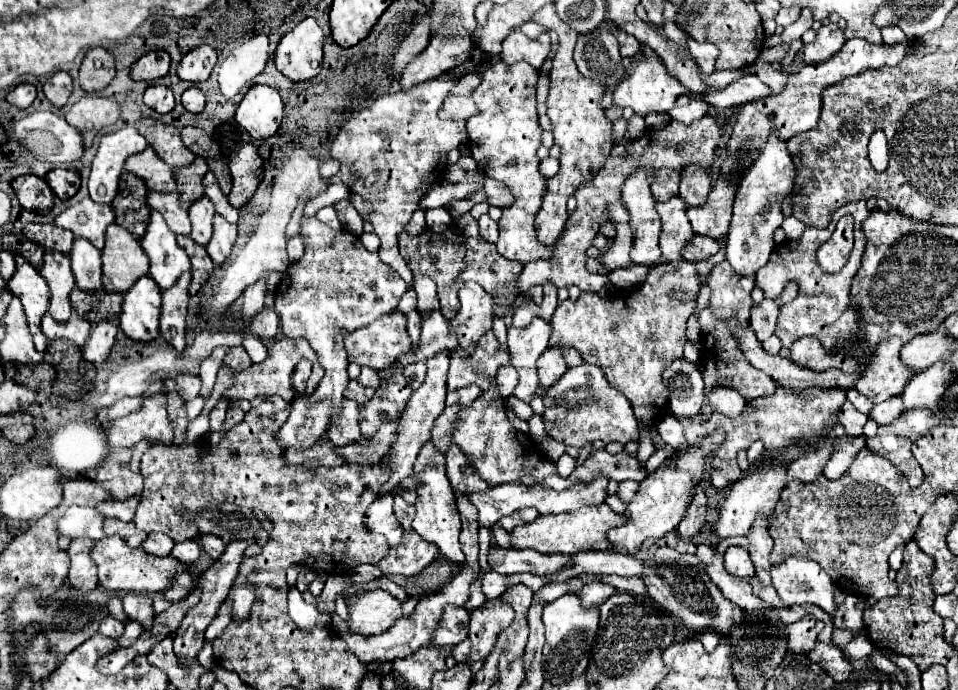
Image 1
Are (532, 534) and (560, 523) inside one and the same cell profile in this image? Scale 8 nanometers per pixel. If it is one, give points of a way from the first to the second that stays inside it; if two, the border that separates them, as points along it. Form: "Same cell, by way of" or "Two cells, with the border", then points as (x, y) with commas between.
Same cell, by way of (548, 536)

